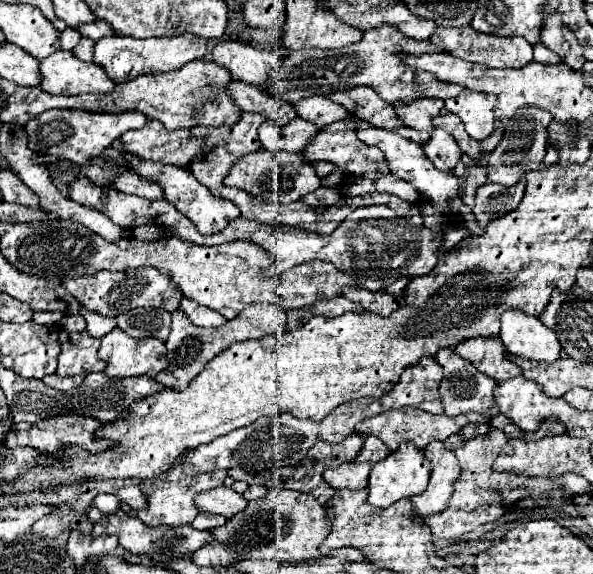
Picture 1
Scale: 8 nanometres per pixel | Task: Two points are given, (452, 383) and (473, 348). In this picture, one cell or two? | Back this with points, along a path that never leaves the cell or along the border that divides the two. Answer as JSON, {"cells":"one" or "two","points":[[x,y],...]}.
{"cells":"two","points":[[453,348],[462,359],[472,363],[478,371],[490,376],[490,379],[494,379],[497,383]]}

